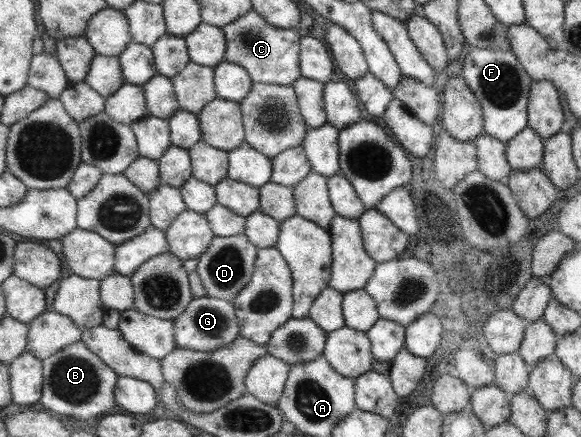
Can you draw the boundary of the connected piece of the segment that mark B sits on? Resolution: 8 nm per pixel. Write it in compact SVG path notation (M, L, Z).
M83 341L64 348L56 355L43 361L43 373L45 374L45 386L41 404L48 412L76 420L90 420L100 414L108 414L112 408L116 408L116 388L119 375L102 361L92 349Z

